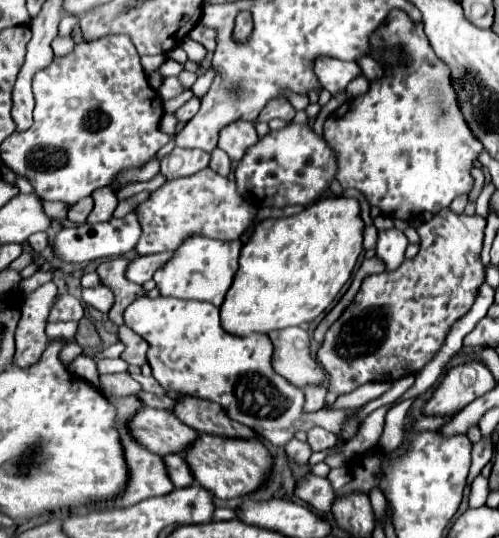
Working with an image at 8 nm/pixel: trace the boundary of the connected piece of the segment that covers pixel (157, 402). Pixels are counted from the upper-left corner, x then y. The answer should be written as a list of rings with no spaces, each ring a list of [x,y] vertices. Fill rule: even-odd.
[[[141,391],[139,397],[145,401],[147,407],[153,407],[153,409],[167,409],[167,411],[173,411],[175,405],[177,405],[177,399],[171,399],[171,397],[155,397],[155,395],[145,393],[145,391]]]

